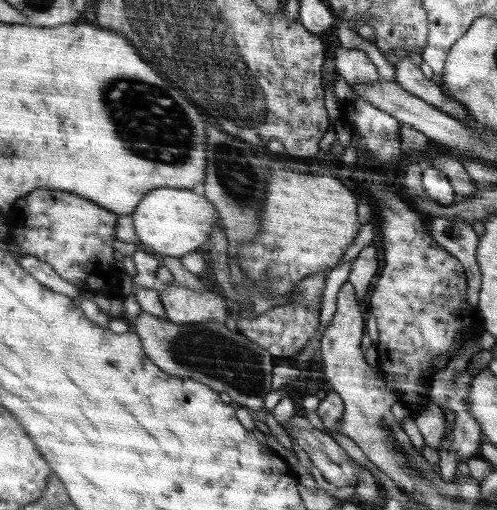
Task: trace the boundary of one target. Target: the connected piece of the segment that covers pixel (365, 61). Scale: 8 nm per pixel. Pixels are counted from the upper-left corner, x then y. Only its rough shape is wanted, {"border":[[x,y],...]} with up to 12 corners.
{"border":[[338,46],[336,72],[349,86],[379,81],[362,50]]}

